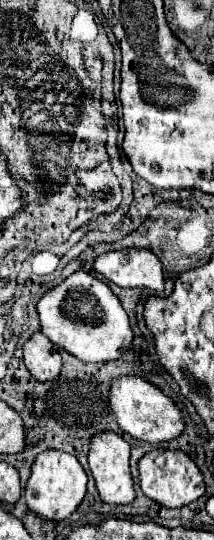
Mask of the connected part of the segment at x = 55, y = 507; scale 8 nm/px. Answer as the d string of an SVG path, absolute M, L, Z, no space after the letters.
M46 450L38 454L38 458L32 464L32 474L24 488L26 506L30 512L50 522L66 520L80 506L84 496L86 496L86 472L74 456L60 450Z

